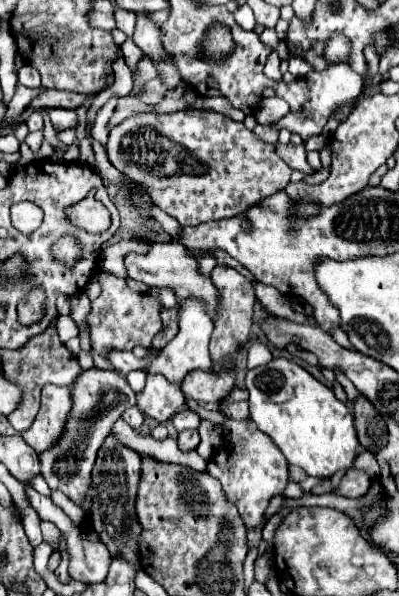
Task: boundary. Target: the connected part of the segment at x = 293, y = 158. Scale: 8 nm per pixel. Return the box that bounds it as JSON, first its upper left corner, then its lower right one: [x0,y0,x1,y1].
[276,144,314,174]

